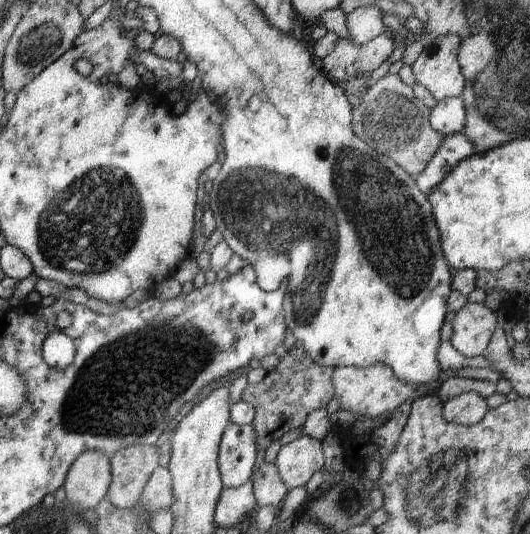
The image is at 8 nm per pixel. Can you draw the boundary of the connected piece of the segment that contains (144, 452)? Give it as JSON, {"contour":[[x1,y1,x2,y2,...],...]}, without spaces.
{"contour":[[148,444,130,446,109,459,112,470,109,502,120,509,136,507,153,471,159,466,158,449]]}

